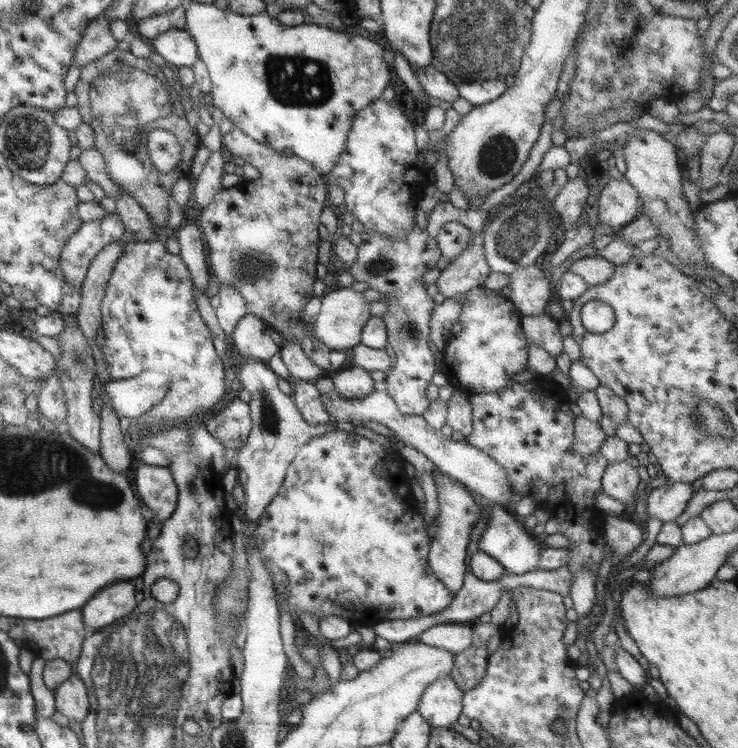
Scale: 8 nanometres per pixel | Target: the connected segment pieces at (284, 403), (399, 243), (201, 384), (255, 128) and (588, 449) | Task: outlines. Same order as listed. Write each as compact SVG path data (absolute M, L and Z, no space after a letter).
M247 359L246 364L238 372L241 387L252 395L252 400L249 403L252 428L246 444L237 450L234 466L248 476L246 485L243 486L245 491L243 506L246 506L246 516L254 522L259 520L265 513L266 507L278 494L282 483L284 483L290 462L294 460L295 454L303 445L311 438L322 436L338 428L334 420L317 425L306 423L302 413L298 411L292 395L288 396L280 391L278 379L279 376L271 370L267 362L259 360Z
M416 226L403 236L390 240L377 230L365 230L362 245L358 247L358 257L349 271L357 281L367 282L372 290L380 291L385 298L388 312L382 318L386 321L388 344L392 346L397 361L387 373L384 388L395 401L399 412L406 415L424 415L430 407L426 388L433 380L436 371L434 353L428 346L431 340L431 316L435 304L422 285L422 275L436 267L441 250L436 238L430 238L427 230Z
M157 239L152 242L125 242L122 254L117 258L109 278L101 304L103 329L106 333L102 350L112 380L136 378L144 371L160 371L170 380L170 389L165 401L135 420L140 434L176 423L190 422L195 414L202 415L212 410L226 394L229 383L226 381L223 362L216 354L213 334L200 317L192 293L194 286L191 272L180 255L170 254L162 241Z
M189 1L185 11L185 25L183 29L193 38L198 49L199 58L205 62L209 70L210 80L213 84L210 92L213 97L212 107L220 108L225 118L229 118L239 130L242 130L254 141L273 148L280 153L291 153L299 156L314 165L314 168L322 175L329 173L334 168L340 153L345 149L348 142L348 134L350 134L350 127L352 127L353 116L359 110L362 110L362 107L368 106L374 100L381 98L382 91L386 86L389 86L392 76L386 48L368 37L365 38L362 35L350 36L345 30L333 30L313 22L308 24L301 23L296 26L283 25L276 17L270 16L266 10L254 16L244 16L228 9L220 10L214 3L202 4L202 2Z
M578 416L575 423L574 442L571 450L582 456L601 452L601 446L607 439L600 423Z

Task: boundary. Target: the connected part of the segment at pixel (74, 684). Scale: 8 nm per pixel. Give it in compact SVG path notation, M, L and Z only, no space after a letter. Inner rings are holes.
M78 673L64 680L58 688L53 690L53 693L55 694L55 710L67 716L68 719L72 718L82 724L92 712L89 690L86 690L85 682Z

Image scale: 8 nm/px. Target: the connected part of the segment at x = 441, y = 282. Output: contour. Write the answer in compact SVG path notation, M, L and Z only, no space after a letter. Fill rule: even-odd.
M473 231L469 247L441 271L435 284L445 298L458 299L469 290L484 284L492 270L483 246L483 231Z

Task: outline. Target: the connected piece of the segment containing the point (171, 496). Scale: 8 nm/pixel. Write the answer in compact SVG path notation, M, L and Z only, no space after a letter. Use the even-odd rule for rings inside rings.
M140 465L135 487L136 495L152 510L156 522L162 523L172 516L177 507L178 486L170 469Z

